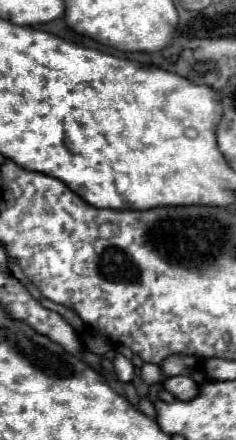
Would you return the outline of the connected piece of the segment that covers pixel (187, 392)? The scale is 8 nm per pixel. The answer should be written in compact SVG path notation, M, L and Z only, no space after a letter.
M175 375L175 377L165 379L163 387L179 399L191 399L191 397L197 395L197 391L195 391L197 383L191 377L185 377L185 375Z

